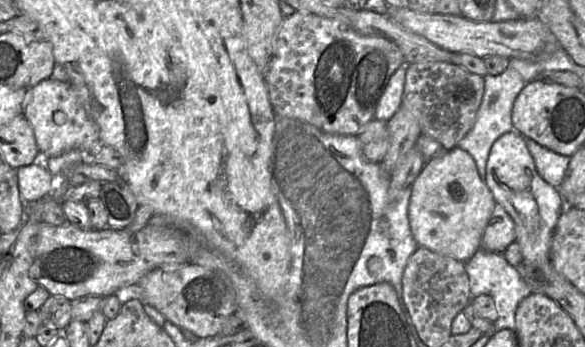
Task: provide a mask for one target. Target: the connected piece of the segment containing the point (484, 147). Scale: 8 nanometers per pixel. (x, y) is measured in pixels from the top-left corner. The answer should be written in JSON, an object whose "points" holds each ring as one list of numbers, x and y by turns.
{"points":[[510,67,500,75,491,76,486,74,483,79,484,91,475,123,466,136,458,142,457,147,472,156,480,178,485,181,486,163,491,147,501,135,514,130,511,119,512,108,516,97,526,82,519,72]]}

